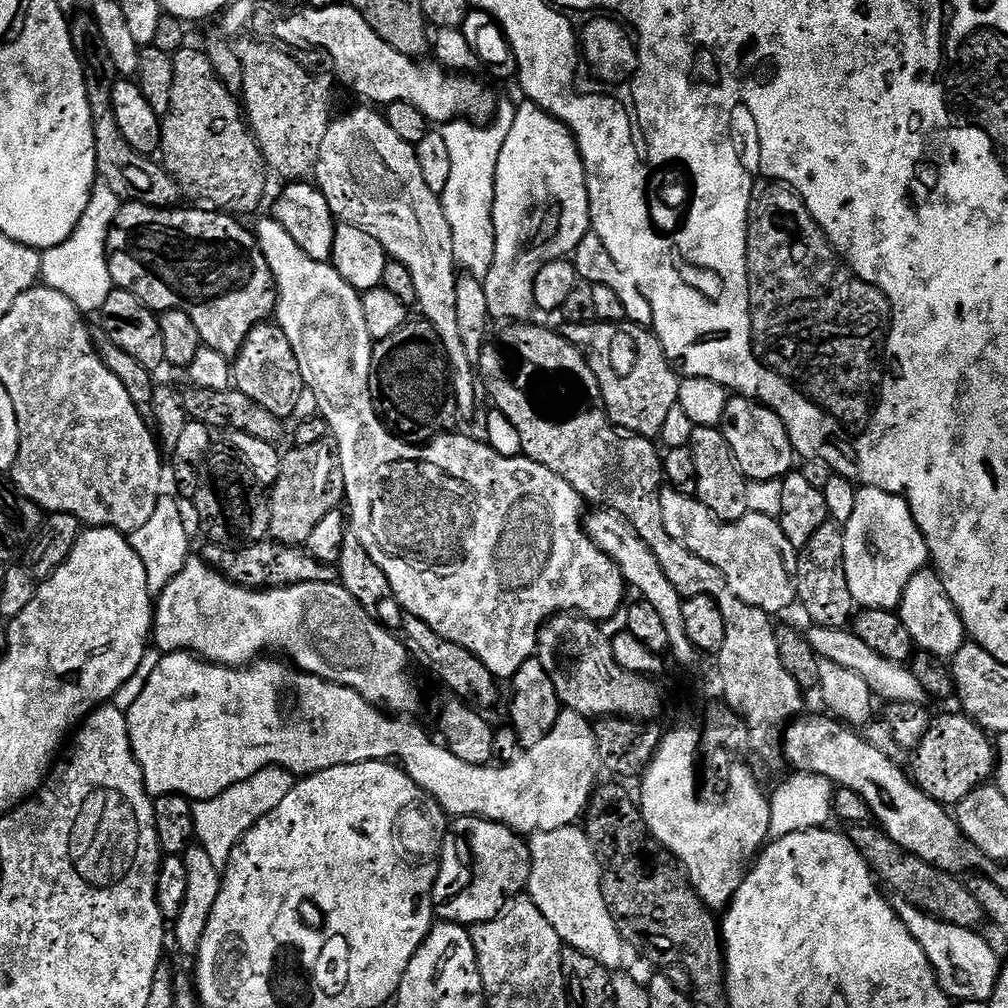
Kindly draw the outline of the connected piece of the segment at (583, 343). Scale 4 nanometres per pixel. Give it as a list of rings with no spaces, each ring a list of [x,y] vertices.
[[[565,323],[562,334],[575,348],[583,352],[588,359],[590,370],[596,376],[596,386],[599,399],[604,399],[603,411],[617,429],[625,433],[642,436],[645,438],[659,437],[663,430],[666,417],[670,410],[678,404],[680,398],[681,377],[678,375],[672,362],[666,358],[664,348],[660,344],[660,339],[656,337],[655,331],[644,326],[625,323],[624,328],[619,328],[616,324],[570,324]]]

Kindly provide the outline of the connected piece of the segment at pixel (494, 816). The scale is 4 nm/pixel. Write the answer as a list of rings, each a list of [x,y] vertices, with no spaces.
[[[569,710],[561,711],[542,742],[521,751],[512,764],[480,767],[460,761],[460,766],[462,768],[434,768],[444,776],[438,782],[423,784],[420,788],[449,817],[492,820],[496,824],[505,824],[517,834],[573,827],[579,821],[576,819],[579,816],[581,819],[589,807],[598,784],[596,771],[602,768],[596,753],[593,725]]]

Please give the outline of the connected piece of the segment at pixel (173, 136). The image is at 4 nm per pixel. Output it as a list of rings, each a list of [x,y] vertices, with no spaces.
[[[180,48],[177,52],[173,51],[171,57],[174,66],[174,90],[170,94],[170,110],[162,117],[160,125],[164,169],[172,175],[187,199],[189,196],[196,200],[192,202],[203,202],[225,214],[254,211],[264,196],[266,165],[260,154],[260,147],[242,115],[241,105],[232,101],[235,100],[233,93],[220,81],[220,76],[212,68],[207,51]]]

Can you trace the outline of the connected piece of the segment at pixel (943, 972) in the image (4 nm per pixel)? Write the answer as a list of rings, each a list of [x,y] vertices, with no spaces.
[[[895,897],[891,905],[898,914],[902,926],[910,930],[910,938],[914,938],[918,946],[922,946],[930,966],[936,971],[936,982],[944,989],[947,996],[956,1002],[991,1000],[1000,978],[1002,961],[996,957],[995,950],[982,937],[976,936],[971,940],[971,936],[974,935],[973,929],[955,928],[953,924],[943,924],[940,920],[918,910],[918,906],[900,897]]]

